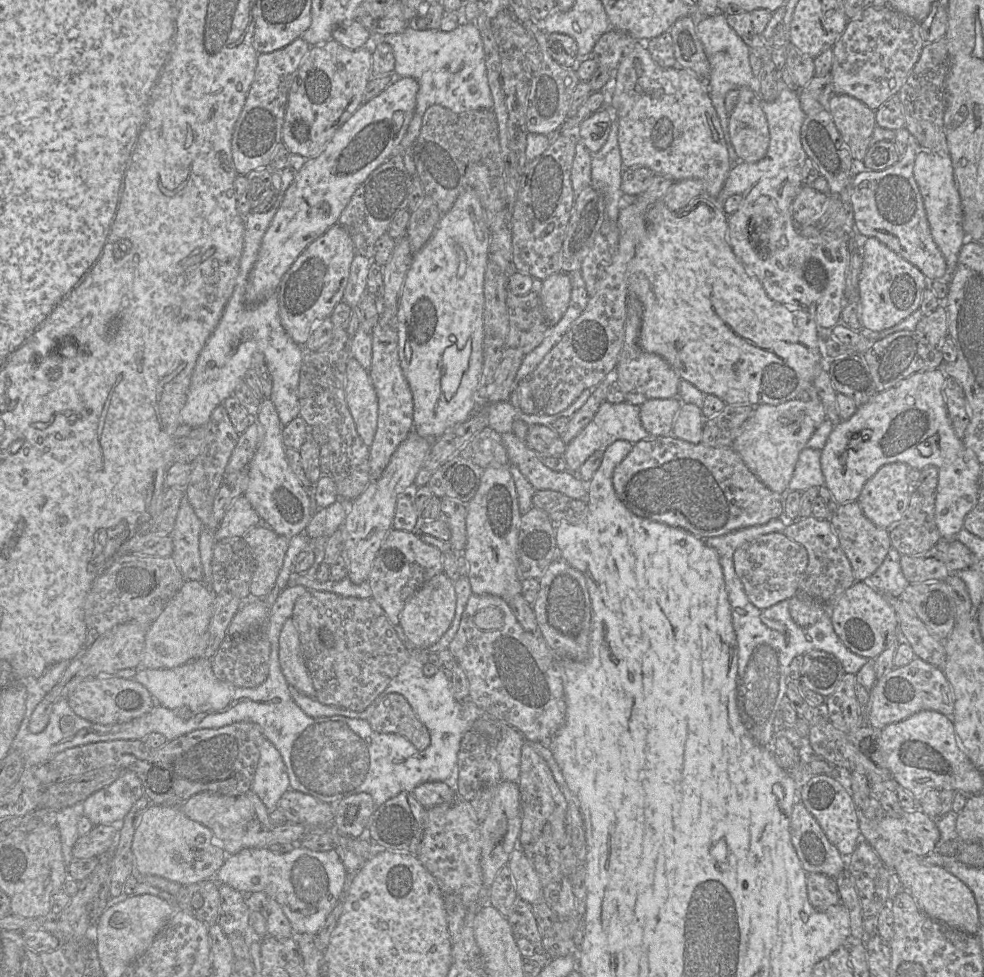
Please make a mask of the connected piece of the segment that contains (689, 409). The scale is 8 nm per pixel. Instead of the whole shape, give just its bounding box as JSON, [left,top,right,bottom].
[671,403,705,444]

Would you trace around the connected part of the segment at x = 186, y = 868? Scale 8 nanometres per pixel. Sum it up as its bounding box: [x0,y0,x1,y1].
[132,804,228,885]

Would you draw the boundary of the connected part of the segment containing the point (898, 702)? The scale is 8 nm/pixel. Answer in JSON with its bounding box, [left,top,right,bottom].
[868,657,954,730]

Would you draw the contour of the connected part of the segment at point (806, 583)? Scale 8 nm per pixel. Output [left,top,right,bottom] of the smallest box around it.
[783,516,856,606]

